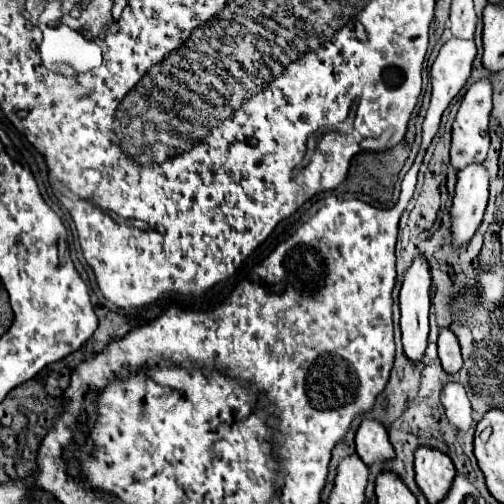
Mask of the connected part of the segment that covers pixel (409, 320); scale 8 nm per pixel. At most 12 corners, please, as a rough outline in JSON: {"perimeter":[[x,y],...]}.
{"perimeter":[[418,255],[400,289],[404,353],[420,361],[428,343],[432,273]]}

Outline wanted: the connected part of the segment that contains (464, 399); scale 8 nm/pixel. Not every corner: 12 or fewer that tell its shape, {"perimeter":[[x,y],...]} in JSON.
{"perimeter":[[450,381],[440,395],[448,421],[466,431],[472,407],[464,387]]}

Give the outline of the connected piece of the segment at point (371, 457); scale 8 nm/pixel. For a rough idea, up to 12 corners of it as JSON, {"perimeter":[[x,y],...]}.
{"perimeter":[[364,419],[356,453],[366,465],[392,459],[386,427]]}

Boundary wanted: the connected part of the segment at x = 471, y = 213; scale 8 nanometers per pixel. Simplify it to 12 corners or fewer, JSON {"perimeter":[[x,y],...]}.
{"perimeter":[[484,163],[458,171],[450,209],[454,245],[482,223],[490,175]]}

